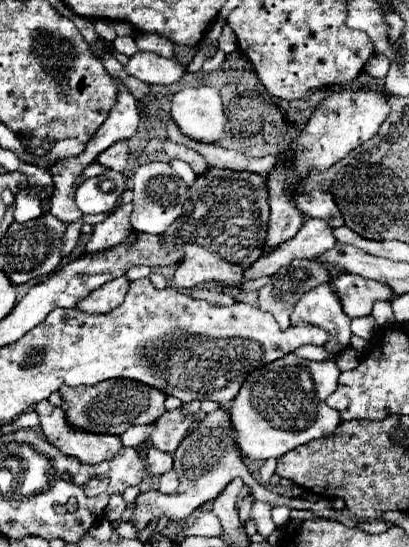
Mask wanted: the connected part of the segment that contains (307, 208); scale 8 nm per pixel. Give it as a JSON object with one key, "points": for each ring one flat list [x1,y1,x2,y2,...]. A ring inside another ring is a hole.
{"points":[[311,190,309,194,301,192,297,202,299,202,301,214,307,218,323,218,323,220,331,222,331,228,339,228,345,224,343,216,329,192,319,192,319,190]]}

